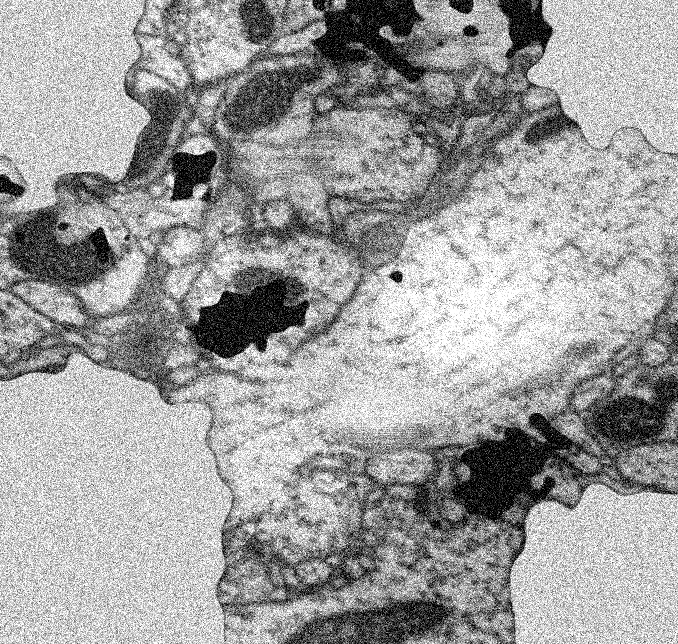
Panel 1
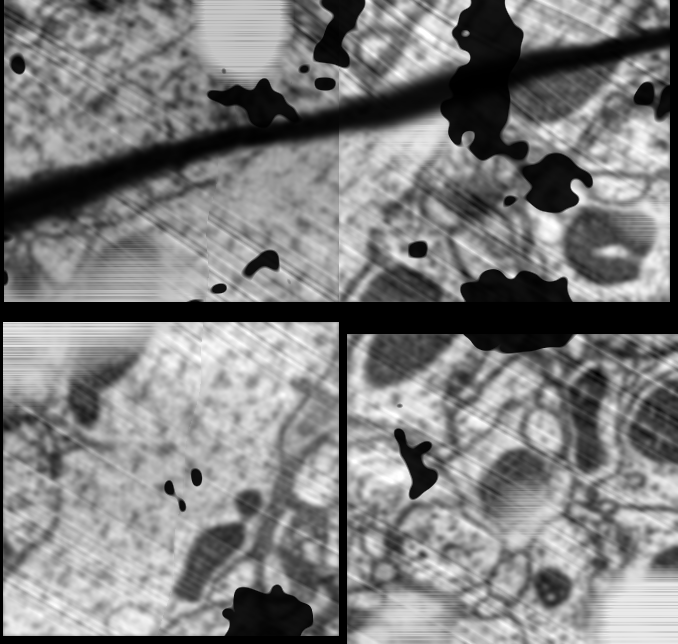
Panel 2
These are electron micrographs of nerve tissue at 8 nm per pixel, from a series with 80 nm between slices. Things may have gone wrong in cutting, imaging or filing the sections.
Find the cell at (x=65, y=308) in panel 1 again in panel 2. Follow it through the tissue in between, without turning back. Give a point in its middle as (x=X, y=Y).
(x=613, y=189)

